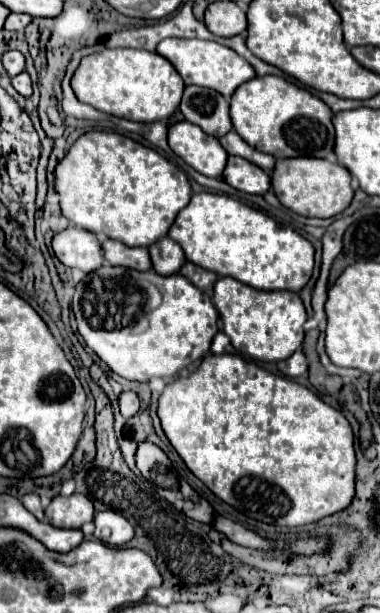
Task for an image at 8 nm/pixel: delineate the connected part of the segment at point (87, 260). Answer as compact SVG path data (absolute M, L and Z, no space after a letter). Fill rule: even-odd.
M68 226L66 230L54 234L52 250L64 266L80 268L86 274L102 264L100 240L96 234L78 226Z

